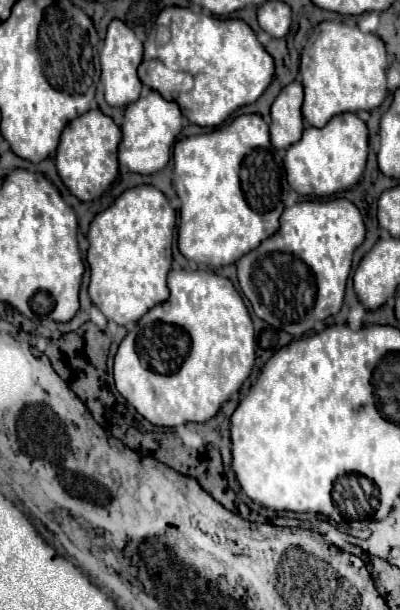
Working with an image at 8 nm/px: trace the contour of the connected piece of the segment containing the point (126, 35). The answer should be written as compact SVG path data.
M113 19L109 23L107 29L107 37L105 37L105 45L101 49L101 83L105 89L105 101L113 107L121 107L121 105L129 105L135 99L139 99L141 93L141 81L137 77L137 67L143 59L143 43L135 37L135 33L119 19Z

